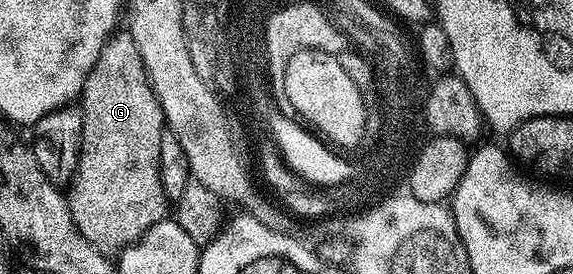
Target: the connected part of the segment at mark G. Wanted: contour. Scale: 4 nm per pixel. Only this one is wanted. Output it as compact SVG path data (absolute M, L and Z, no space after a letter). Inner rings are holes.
M114 32L105 41L103 48L99 52L99 58L95 60L95 64L83 84L79 95L79 105L81 107L81 154L77 157L77 171L73 174L72 182L68 183L67 186L69 211L81 235L87 240L91 240L91 244L95 244L95 248L99 248L104 254L113 256L124 250L126 246L139 241L155 223L162 221L166 217L165 206L167 207L167 199L159 180L161 135L166 133L167 130L165 114L161 111L161 105L153 94L153 90L149 87L149 78L145 75L145 66L142 64L141 57L139 56L139 48L128 32Z

